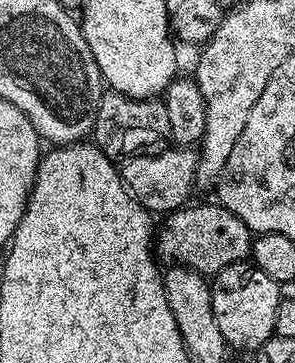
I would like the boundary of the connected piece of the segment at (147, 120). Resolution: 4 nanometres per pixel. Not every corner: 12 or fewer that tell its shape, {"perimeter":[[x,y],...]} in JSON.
{"perimeter":[[104,92],[93,144],[112,159],[172,144],[161,99]]}

